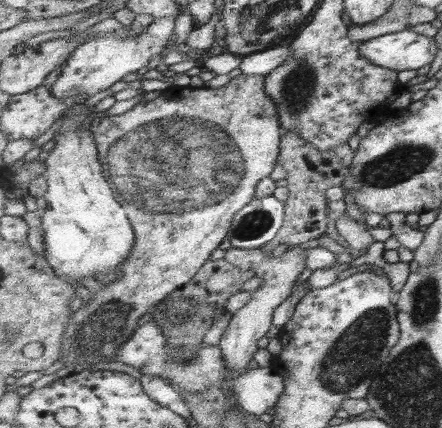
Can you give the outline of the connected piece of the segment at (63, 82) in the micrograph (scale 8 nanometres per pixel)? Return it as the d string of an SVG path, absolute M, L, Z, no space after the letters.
M176 17L155 19L147 31L129 38L111 34L82 43L69 56L60 78L51 86L52 94L56 98L68 98L78 94L94 96L120 82L124 76L132 75L144 66L152 67L160 52L173 38L177 26Z

